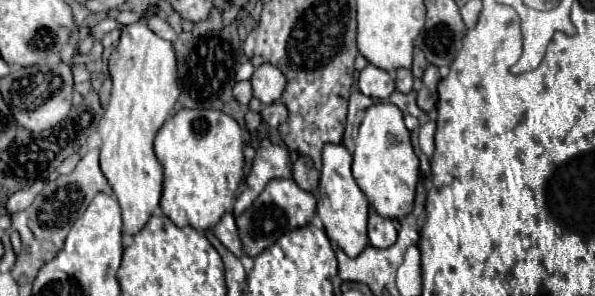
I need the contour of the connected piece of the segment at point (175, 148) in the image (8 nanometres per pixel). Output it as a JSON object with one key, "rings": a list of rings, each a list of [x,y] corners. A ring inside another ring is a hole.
{"rings":[[[182,109],[170,117],[154,139],[154,151],[164,167],[160,207],[178,227],[210,229],[232,209],[242,179],[242,129],[226,113],[214,109]]]}

